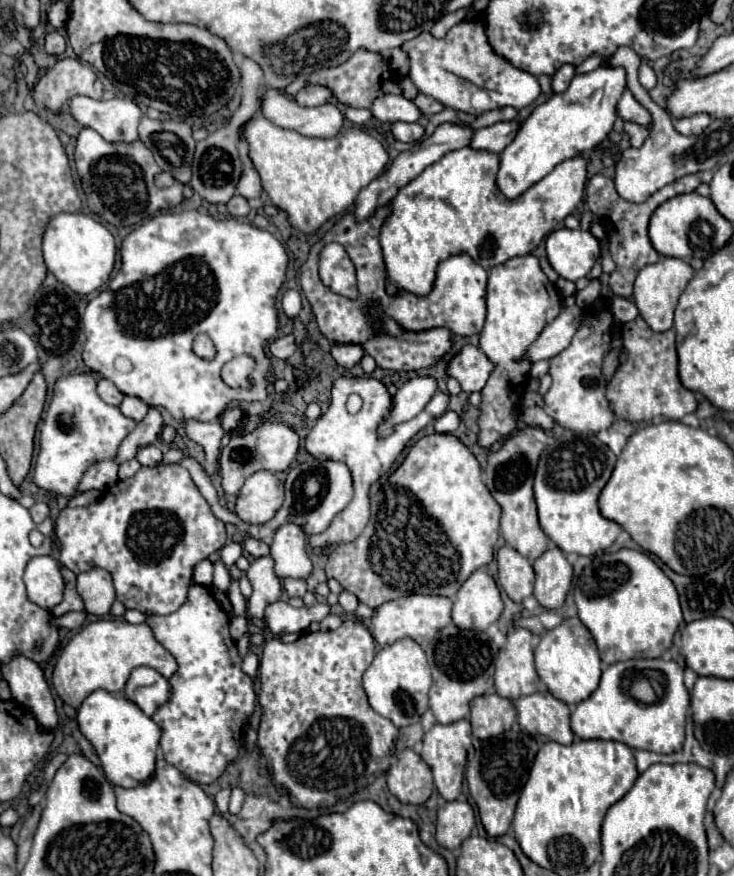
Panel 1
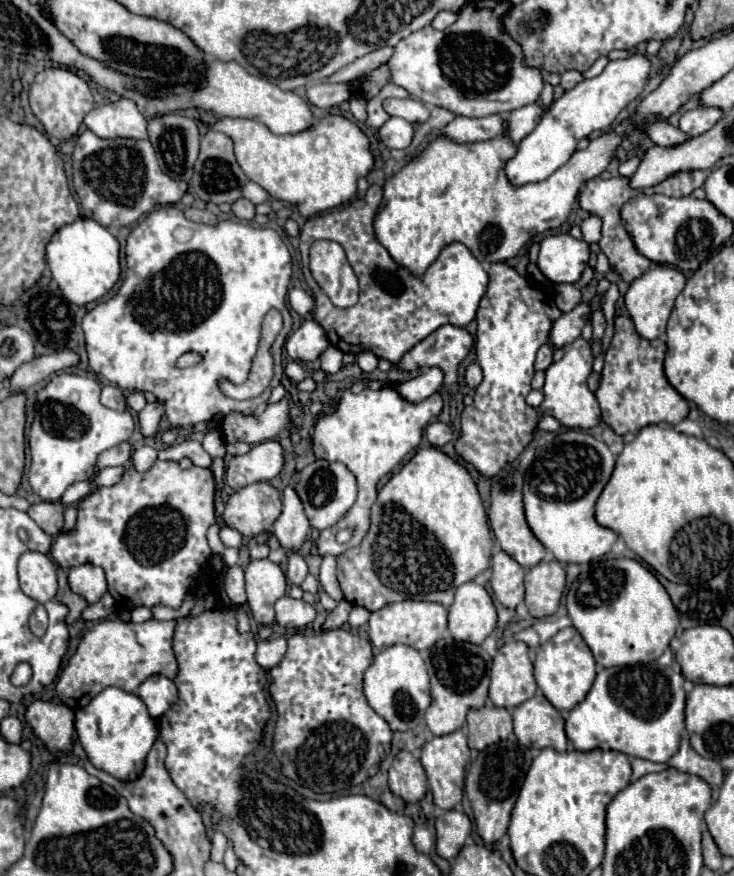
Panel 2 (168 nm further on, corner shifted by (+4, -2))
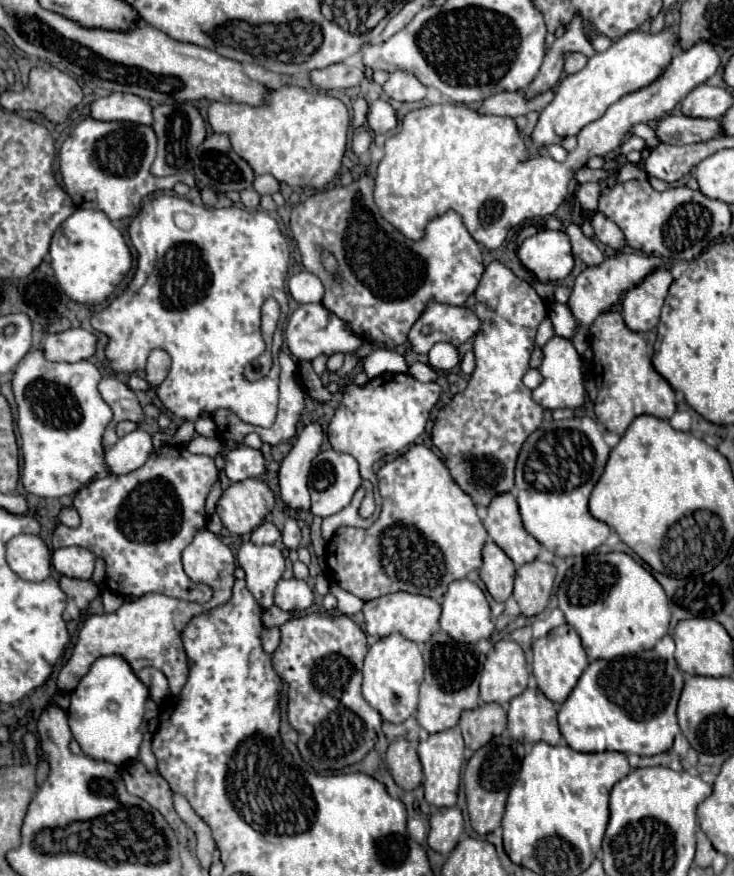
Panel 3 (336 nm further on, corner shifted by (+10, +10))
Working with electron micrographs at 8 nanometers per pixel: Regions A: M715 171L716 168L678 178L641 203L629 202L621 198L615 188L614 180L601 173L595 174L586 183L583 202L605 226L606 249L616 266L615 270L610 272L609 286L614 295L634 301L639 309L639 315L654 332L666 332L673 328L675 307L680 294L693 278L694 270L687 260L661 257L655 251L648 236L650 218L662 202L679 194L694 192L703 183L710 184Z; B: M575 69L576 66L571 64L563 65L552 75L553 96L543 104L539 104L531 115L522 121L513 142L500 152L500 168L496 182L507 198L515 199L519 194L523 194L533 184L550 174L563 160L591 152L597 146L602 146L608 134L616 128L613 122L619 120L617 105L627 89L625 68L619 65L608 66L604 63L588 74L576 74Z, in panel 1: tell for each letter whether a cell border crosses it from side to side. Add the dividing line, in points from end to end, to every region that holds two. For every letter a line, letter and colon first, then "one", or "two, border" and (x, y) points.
A: two, border (661, 257), (652, 263), (647, 263), (636, 274), (631, 298)
B: two, border (576, 75), (570, 80), (565, 89), (553, 93)

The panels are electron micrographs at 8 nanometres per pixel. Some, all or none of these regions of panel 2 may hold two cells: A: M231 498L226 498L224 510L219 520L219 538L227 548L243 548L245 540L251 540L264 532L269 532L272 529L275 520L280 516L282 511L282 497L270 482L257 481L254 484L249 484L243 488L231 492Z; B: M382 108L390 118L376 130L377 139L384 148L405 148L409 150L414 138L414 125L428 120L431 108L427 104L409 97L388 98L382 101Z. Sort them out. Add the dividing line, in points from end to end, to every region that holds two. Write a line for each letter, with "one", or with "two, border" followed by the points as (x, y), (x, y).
A: two, border (219, 519), (235, 529), (245, 539)
B: two, border (390, 117), (402, 117), (413, 125)

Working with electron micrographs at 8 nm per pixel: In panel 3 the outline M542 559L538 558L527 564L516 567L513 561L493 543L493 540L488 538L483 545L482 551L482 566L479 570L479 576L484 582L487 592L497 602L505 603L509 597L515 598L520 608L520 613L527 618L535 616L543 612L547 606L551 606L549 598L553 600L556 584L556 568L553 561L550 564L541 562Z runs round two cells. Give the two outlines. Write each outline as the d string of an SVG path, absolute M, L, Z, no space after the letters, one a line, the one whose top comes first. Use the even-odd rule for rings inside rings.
M490 538L483 545L479 576L484 582L487 592L497 602L505 603L509 597L512 597L516 565L513 565L509 556Z
M538 558L516 567L512 597L517 601L520 613L527 618L543 612L552 604L549 598L554 598L555 564L553 561L549 561L550 564L541 561L542 559Z

